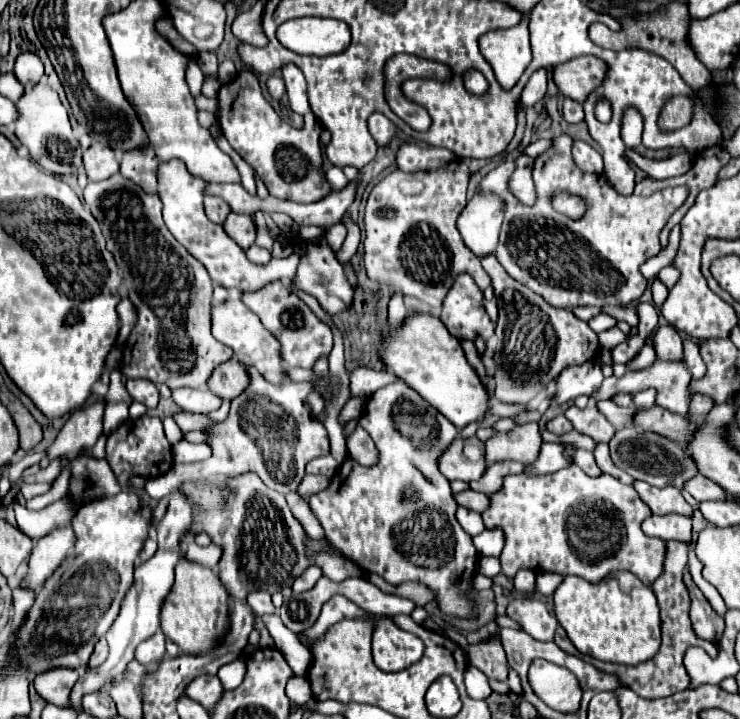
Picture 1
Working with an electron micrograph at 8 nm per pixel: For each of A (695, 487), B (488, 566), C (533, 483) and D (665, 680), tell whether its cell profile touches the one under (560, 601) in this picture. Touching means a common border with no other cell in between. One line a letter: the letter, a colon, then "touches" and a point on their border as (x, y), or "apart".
A: apart
B: apart
C: touches (608, 575)
D: touches (620, 663)

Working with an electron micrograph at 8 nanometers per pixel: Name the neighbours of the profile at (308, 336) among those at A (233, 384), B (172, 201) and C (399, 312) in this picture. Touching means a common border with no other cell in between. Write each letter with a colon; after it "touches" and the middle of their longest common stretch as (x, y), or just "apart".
A: apart
B: touches (263, 286)
C: apart

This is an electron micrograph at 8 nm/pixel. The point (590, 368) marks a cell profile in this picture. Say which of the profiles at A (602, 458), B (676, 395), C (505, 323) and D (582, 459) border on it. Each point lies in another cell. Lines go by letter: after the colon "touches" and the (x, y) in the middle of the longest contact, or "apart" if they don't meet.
A: apart
B: touches (597, 388)
C: touches (571, 366)
D: apart

